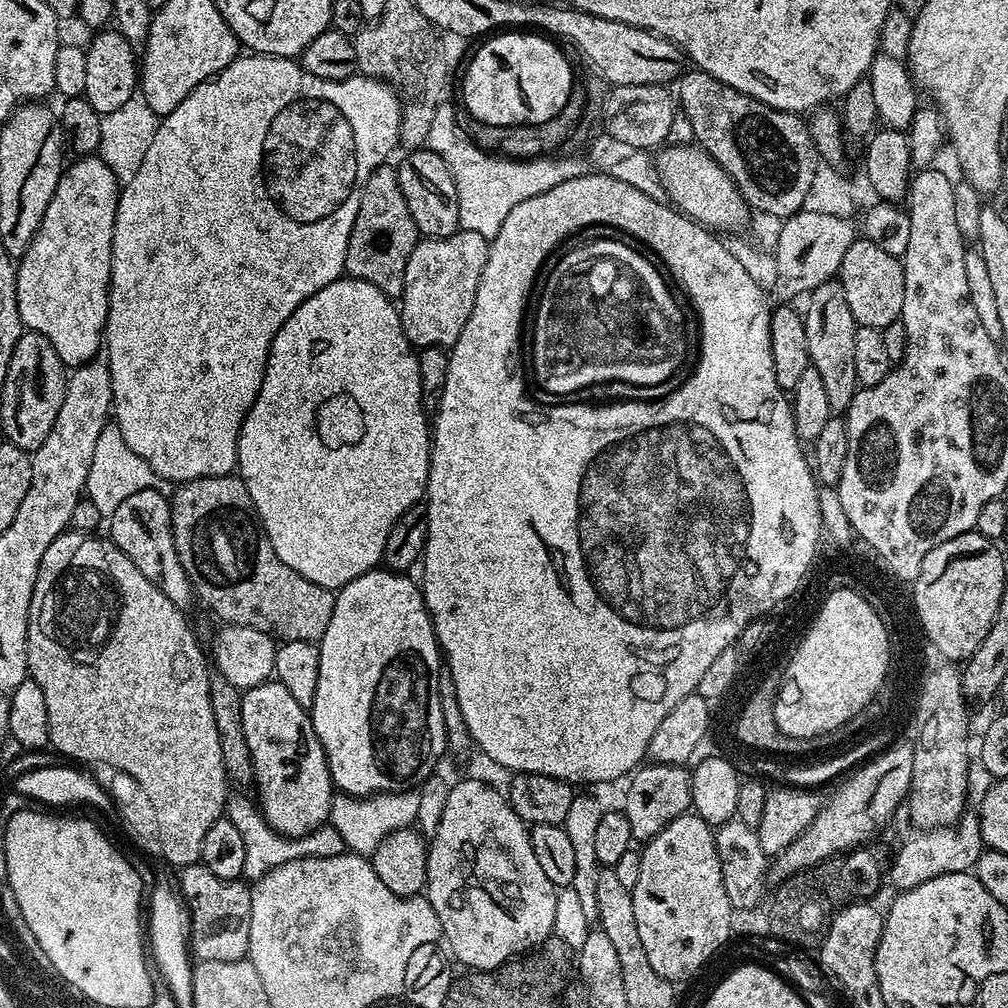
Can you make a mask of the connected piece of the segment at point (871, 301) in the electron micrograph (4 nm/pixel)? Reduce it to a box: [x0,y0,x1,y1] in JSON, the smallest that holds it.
[838,238,906,330]

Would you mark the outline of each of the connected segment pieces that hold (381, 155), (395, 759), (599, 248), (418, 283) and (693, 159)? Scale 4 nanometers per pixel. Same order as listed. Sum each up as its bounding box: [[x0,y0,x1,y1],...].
[[104,54,402,481],[310,570,448,796],[516,220,704,412],[398,230,490,349],[654,142,750,234]]

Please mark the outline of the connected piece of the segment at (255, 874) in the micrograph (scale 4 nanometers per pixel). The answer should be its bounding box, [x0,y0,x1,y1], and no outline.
[226,790,346,882]

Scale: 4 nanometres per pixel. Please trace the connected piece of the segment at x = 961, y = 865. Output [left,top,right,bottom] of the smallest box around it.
[886,814,986,890]

